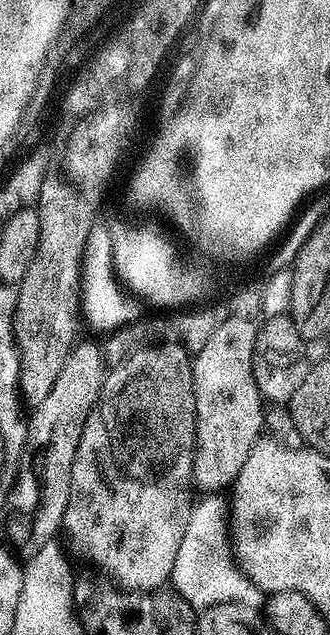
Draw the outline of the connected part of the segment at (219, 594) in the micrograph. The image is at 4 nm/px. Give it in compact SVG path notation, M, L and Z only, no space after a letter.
M209 493L204 497L198 498L193 505L191 521L187 521L187 533L183 533L183 541L179 545L179 554L175 557L175 569L171 586L174 591L178 591L181 596L191 604L192 607L204 609L214 607L220 603L239 603L248 600L249 594L255 588L249 579L238 570L236 563L233 562L231 544L227 536L227 503L222 496L217 493Z

